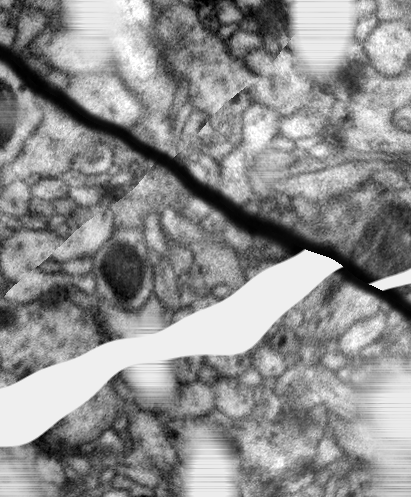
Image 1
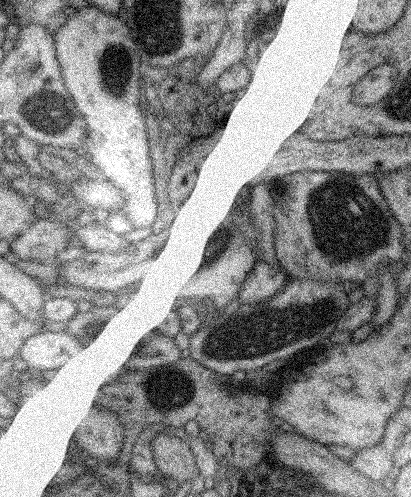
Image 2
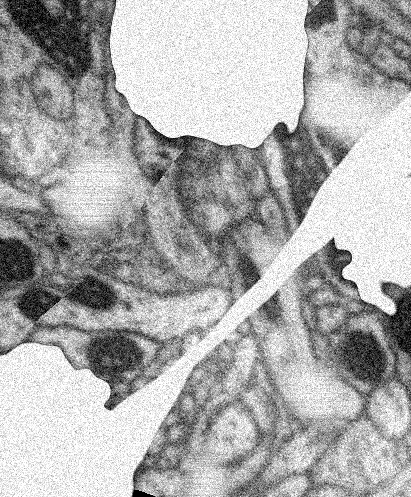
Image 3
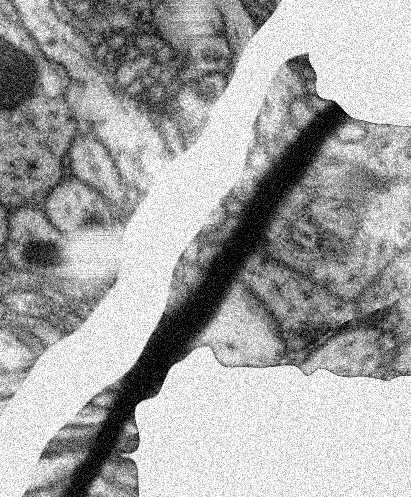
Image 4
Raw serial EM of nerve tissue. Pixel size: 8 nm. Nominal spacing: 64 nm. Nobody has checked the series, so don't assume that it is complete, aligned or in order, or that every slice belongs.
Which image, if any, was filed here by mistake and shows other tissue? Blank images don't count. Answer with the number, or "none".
none

